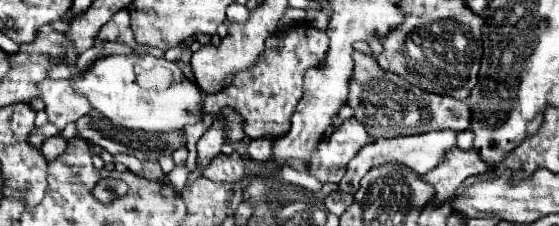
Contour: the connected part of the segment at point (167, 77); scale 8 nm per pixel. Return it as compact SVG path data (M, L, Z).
M151 54L101 58L85 78L73 84L73 88L85 94L97 112L129 130L177 132L203 120L203 92L199 86L183 76L177 62Z

